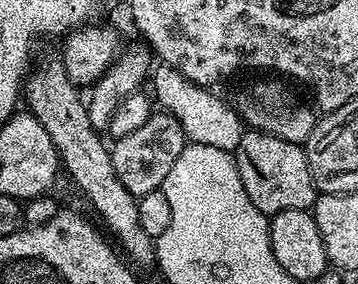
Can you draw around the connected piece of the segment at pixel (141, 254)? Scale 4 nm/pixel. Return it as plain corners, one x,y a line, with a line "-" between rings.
59,53
44,54
40,58
40,63
38,62
39,58
22,87
23,101
28,101
27,113
34,115
38,124
42,124
46,132
50,132
66,174
68,170
73,184
84,193
86,201
92,202
93,208
96,209
95,217
106,228
108,225
109,230
116,236
115,241
119,247
122,250
124,248
123,253
137,267
155,267
156,243
145,228
142,228
138,198
131,194
115,175
111,163
111,149
106,144
104,147
104,142
100,139
103,138
101,133
90,124
85,99
70,80
70,76
66,76
63,57

